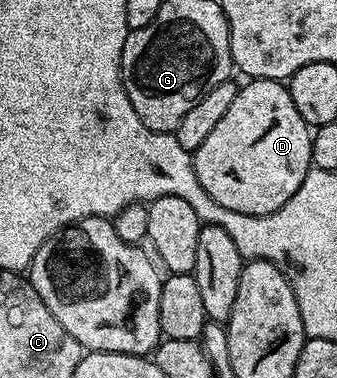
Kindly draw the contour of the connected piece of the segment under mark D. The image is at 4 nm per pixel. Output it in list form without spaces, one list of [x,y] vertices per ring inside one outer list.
[[[250,80],[238,89],[232,107],[225,112],[224,118],[200,142],[200,146],[192,154],[192,163],[196,178],[210,197],[220,206],[228,210],[236,210],[249,216],[272,214],[284,206],[300,190],[300,182],[310,173],[310,141],[312,139],[311,125],[300,118],[300,110],[292,103],[290,89],[280,80]]]

